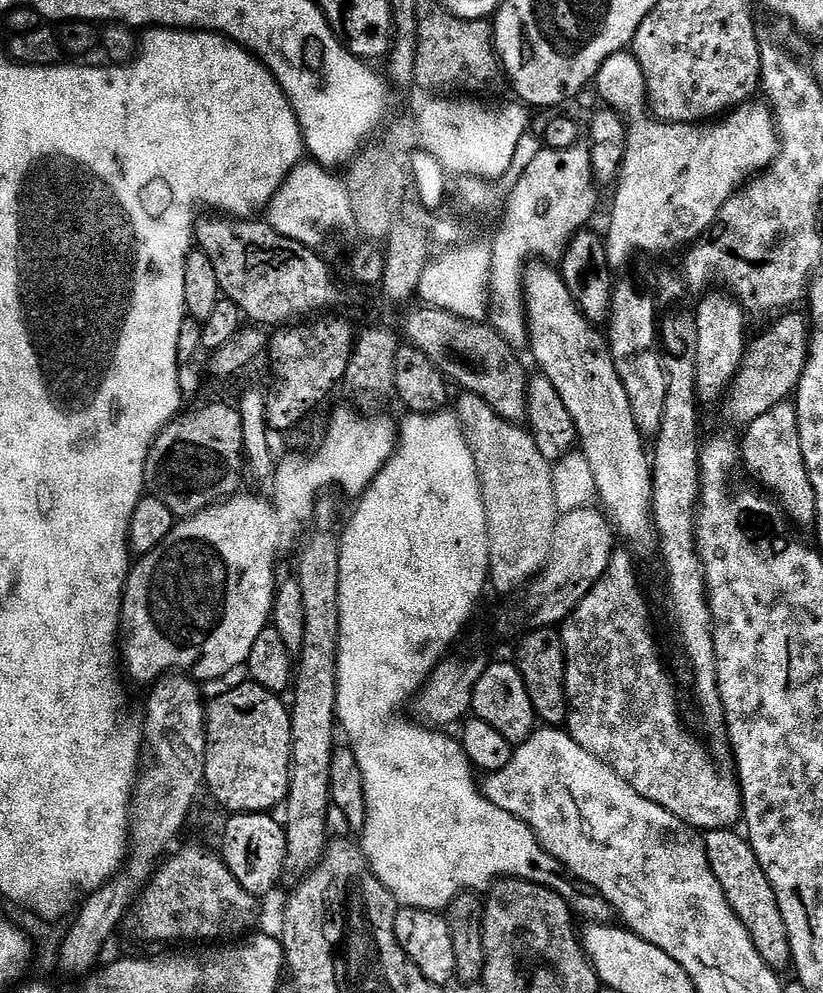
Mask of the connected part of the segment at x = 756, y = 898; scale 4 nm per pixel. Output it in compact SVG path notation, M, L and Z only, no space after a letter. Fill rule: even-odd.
M720 828L717 832L707 833L706 843L708 855L712 862L712 868L718 873L725 889L736 891L735 899L744 900L743 911L753 916L758 923L764 924L764 928L755 929L754 939L762 949L763 955L773 963L788 960L790 956L790 945L786 935L786 924L780 920L780 912L776 909L776 896L772 893L772 884L768 881L765 869L756 857L756 851L748 843L743 835L735 836L732 832Z

